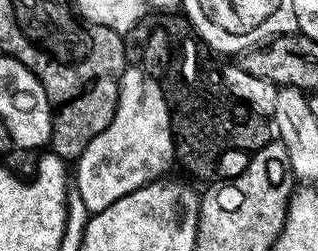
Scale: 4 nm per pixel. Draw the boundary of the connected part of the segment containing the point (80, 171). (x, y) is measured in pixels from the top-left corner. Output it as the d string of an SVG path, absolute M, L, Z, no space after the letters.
M129 66L124 70L119 83L117 110L113 114L113 122L85 146L73 168L73 184L77 187L77 195L85 202L88 213L94 214L105 210L105 206L113 206L117 198L125 198L133 190L145 186L150 180L158 180L163 172L175 160L175 138L171 134L171 111L167 109L167 100L163 97L163 85L149 74L145 74L138 66Z

